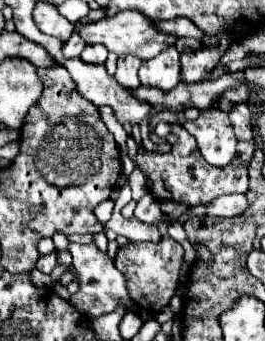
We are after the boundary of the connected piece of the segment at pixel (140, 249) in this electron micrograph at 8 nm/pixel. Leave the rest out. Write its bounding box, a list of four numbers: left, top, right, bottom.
[115,235,183,313]

